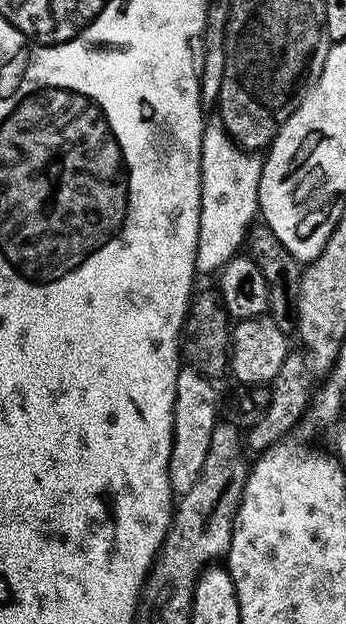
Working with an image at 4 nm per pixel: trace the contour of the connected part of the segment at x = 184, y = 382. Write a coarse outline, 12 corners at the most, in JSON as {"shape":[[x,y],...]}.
{"shape":[[187,365],[176,378],[168,476],[190,493],[218,422],[213,380]]}

